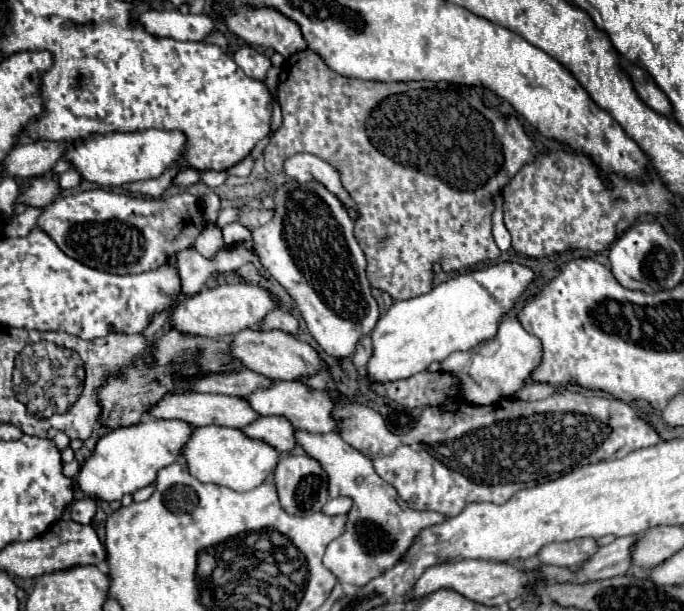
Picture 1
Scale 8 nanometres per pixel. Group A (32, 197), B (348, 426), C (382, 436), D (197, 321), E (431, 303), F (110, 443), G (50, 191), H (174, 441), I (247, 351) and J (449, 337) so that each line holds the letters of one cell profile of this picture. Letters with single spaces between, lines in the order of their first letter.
A G
B C
D
E J
F H
I

